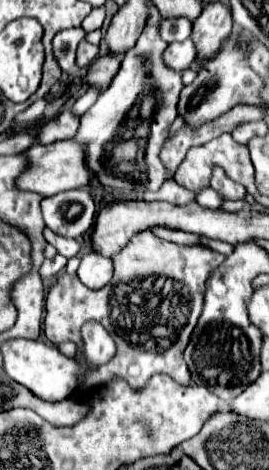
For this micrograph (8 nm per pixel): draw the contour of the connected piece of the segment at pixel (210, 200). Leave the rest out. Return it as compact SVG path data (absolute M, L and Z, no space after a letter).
M208 187L206 191L200 191L200 193L196 195L196 201L198 201L198 205L202 205L202 207L206 207L206 209L218 209L224 199L222 199L214 189Z

